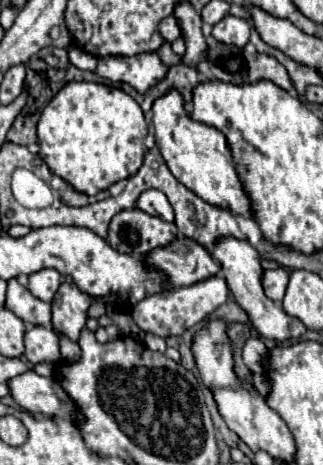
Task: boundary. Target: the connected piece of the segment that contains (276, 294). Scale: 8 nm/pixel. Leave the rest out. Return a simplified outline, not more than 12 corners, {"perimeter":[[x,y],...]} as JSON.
{"perimeter":[[264,270],[262,286],[270,300],[282,302],[288,272]]}

